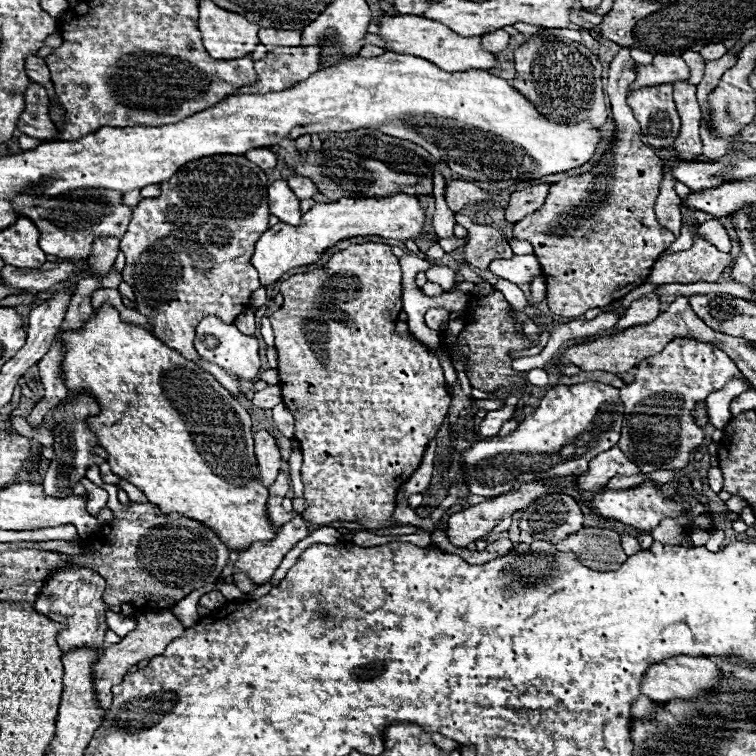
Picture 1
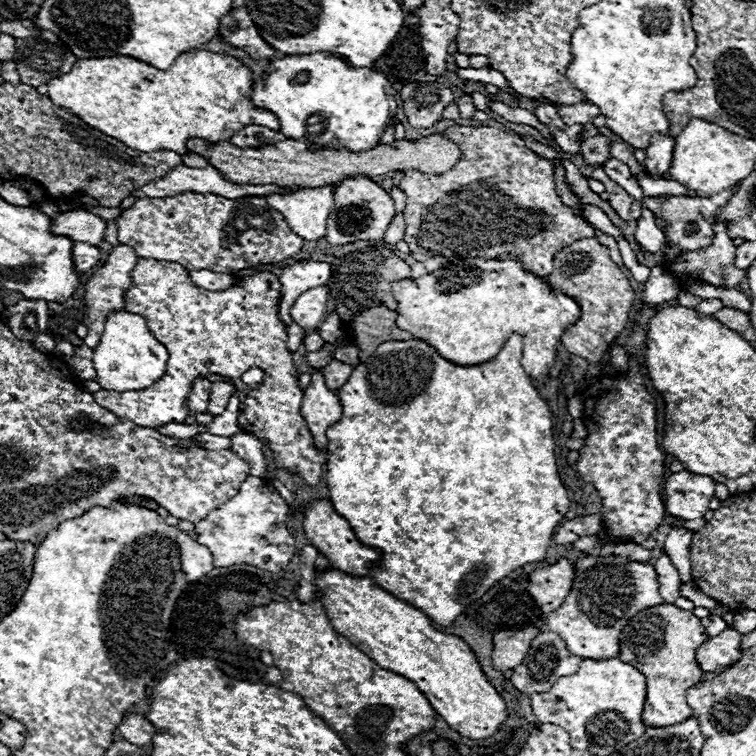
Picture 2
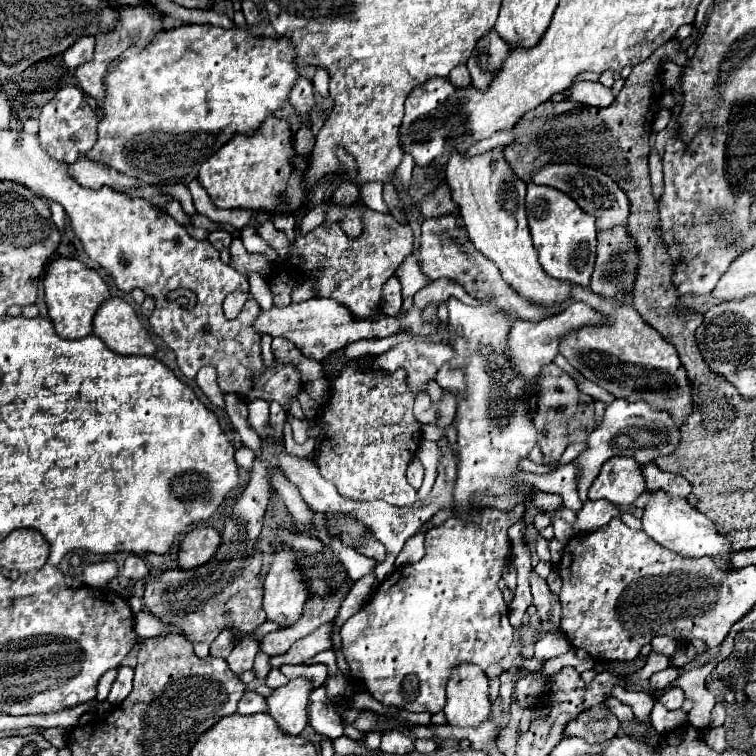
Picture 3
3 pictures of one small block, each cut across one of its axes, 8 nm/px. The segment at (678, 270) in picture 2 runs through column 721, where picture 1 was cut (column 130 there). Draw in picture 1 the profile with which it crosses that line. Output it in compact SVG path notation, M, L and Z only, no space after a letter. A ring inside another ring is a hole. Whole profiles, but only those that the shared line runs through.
M216 154L188 162L170 180L160 182L158 198L144 198L132 210L132 220L122 236L120 250L126 254L126 268L122 278L134 288L138 312L144 314L152 326L152 334L166 346L178 350L184 358L198 362L194 350L196 326L204 316L218 316L232 324L240 312L248 308L248 300L260 288L258 272L250 266L254 244L270 228L268 218L268 180L262 168L234 154Z

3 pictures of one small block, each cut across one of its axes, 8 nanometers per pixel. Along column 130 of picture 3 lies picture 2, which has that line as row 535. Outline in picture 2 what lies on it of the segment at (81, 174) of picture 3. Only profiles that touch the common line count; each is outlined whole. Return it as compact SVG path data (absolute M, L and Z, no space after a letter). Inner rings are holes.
M180 532L176 542L178 542L178 548L180 548L180 560L182 560L184 576L190 582L200 580L202 576L206 576L208 572L214 570L212 554L202 544L198 544L194 538Z

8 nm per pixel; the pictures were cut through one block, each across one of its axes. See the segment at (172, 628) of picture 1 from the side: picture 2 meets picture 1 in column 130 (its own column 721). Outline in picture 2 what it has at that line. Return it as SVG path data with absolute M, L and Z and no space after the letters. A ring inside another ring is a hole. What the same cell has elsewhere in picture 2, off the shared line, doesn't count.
M728 626L724 632L720 632L716 638L708 638L698 650L696 650L696 662L704 672L714 672L724 666L736 664L736 660L742 658L740 654L740 632Z

